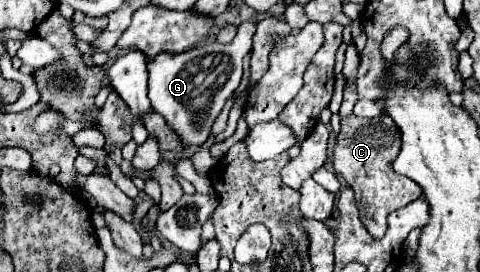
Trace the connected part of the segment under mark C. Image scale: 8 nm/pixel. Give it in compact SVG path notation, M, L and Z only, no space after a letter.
M350 115L342 119L342 131L334 147L332 163L336 173L340 173L354 189L362 221L374 239L380 239L386 233L386 219L390 211L396 211L408 205L410 201L422 197L422 187L418 187L418 183L398 175L392 169L392 163L398 157L400 149L402 149L400 131L398 127L394 127L394 121L388 115L378 115L372 119Z

